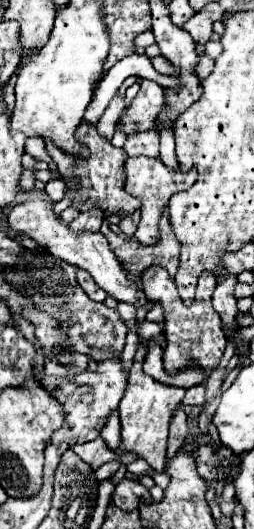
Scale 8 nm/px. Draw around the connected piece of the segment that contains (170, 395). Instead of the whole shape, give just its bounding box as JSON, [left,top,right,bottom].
[118,343,184,471]

